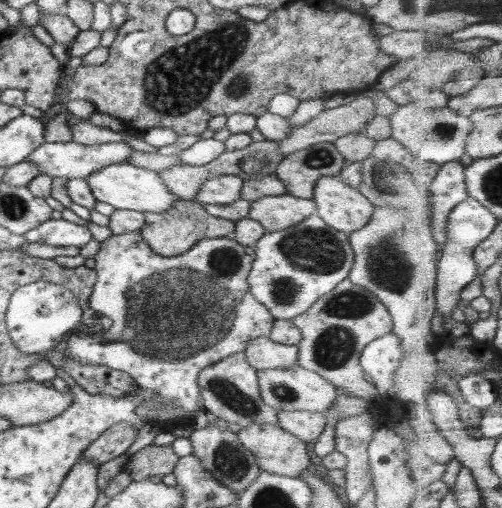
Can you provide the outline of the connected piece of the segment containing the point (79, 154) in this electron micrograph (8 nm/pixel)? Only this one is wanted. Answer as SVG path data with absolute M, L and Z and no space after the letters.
M124 141L108 142L95 145L84 145L78 142L46 142L40 144L28 155L28 162L32 162L40 173L47 174L52 177L62 178L81 178L86 180L88 175L100 171L102 167L112 163L130 162L130 153L132 148Z

